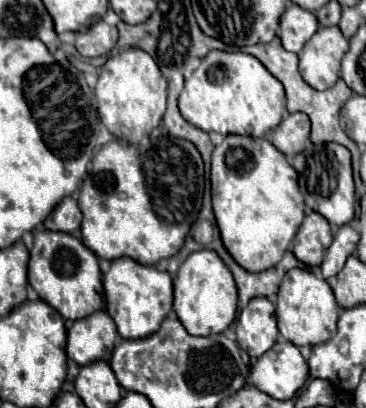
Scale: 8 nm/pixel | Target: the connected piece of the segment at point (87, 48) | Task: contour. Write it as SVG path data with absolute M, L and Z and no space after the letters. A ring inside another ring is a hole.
M106 22L94 24L90 30L76 34L76 50L82 56L106 56L118 42L116 26L108 26Z

